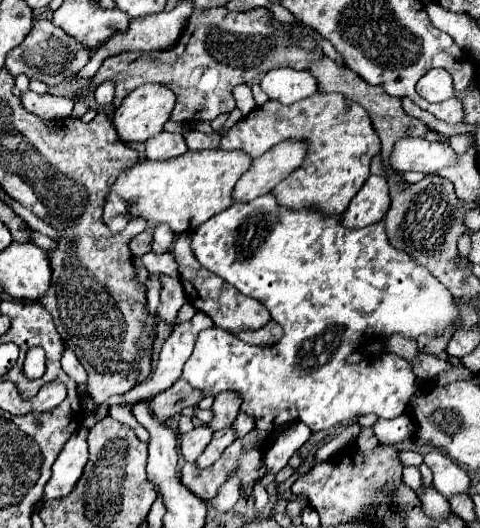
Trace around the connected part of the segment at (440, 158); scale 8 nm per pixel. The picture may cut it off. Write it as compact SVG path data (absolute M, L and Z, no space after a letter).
M402 138L394 144L392 158L388 160L388 164L400 174L408 170L438 172L454 164L456 158L458 154L446 144L428 142L424 138Z

